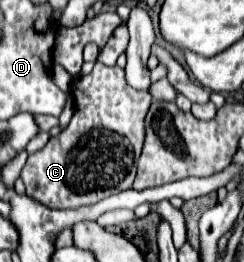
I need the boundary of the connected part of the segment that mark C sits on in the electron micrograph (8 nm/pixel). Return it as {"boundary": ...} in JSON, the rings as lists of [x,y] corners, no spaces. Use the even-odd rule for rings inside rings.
{"boundary":[[[94,66],[86,76],[70,84],[74,116],[70,128],[50,138],[48,144],[30,154],[22,170],[28,196],[48,208],[78,208],[96,204],[106,196],[132,188],[136,162],[144,144],[144,112],[150,108],[150,94],[132,88],[120,66]]]}

